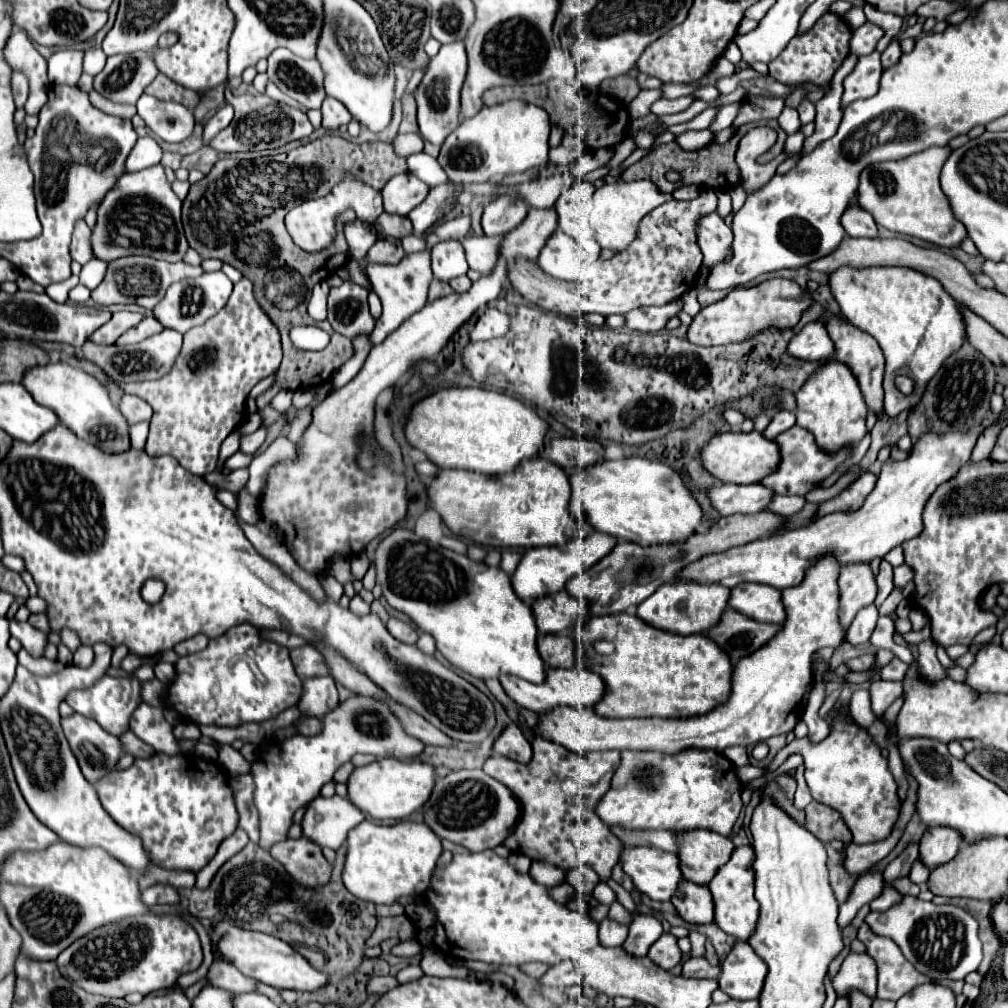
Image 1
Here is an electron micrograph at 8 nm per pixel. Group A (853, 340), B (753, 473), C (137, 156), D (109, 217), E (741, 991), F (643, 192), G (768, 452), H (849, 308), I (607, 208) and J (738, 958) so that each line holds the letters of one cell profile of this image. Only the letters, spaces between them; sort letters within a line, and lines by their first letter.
A
B G
C
D
E J
F I
H

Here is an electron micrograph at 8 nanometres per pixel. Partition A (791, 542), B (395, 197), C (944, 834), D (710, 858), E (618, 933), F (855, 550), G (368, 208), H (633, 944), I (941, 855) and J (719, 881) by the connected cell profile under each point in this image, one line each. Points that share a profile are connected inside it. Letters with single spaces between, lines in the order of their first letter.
A F
B
C I
D
E
G
H
J

